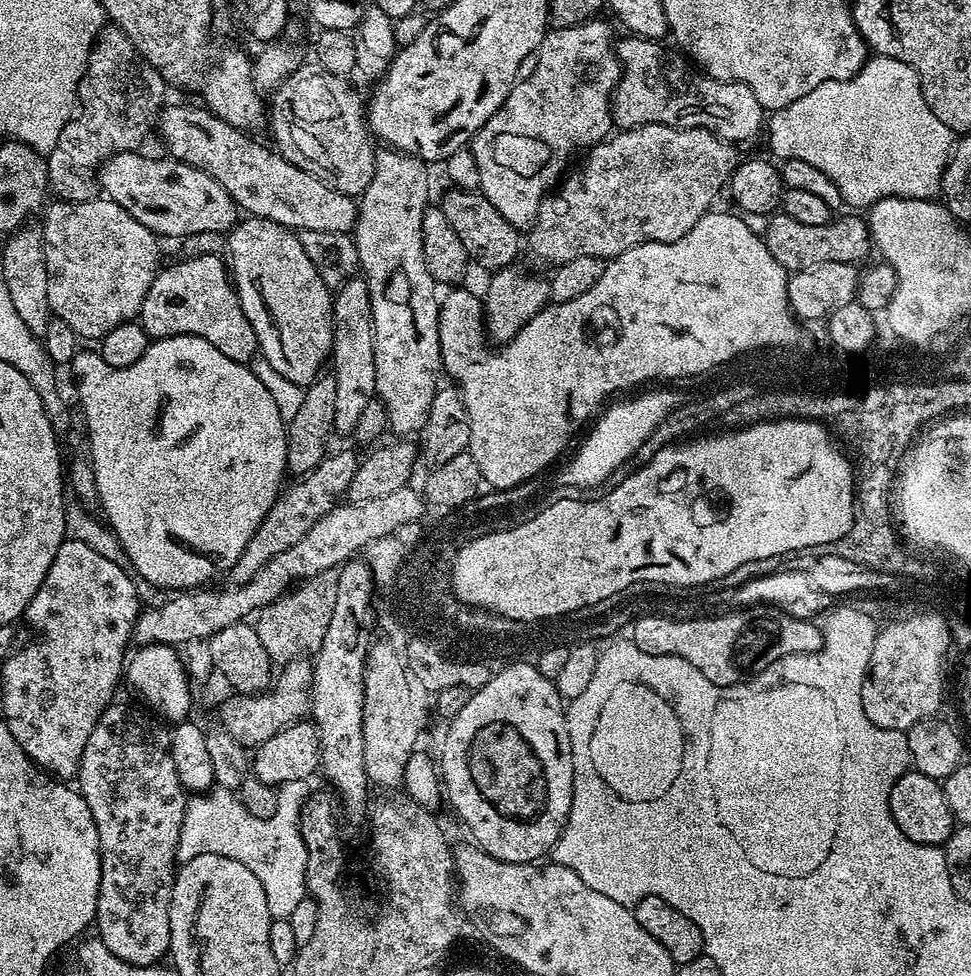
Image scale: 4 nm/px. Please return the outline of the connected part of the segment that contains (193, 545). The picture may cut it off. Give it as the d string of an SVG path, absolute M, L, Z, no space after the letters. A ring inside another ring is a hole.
M166 336L149 343L146 354L134 362L134 366L115 368L102 362L99 351L77 351L72 359L70 371L76 375L76 392L80 395L80 408L84 411L84 424L88 427L88 448L92 451L90 463L94 470L96 500L104 511L103 519L107 527L118 538L122 550L126 550L131 571L141 581L153 584L156 588L176 588L172 590L195 590L213 583L215 576L228 574L239 556L246 550L250 538L254 537L259 524L281 494L285 483L288 459L288 429L274 398L266 391L266 386L254 378L251 367L234 362L222 354L206 338L197 336Z

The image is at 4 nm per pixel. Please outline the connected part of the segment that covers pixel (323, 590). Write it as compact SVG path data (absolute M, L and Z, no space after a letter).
M336 570L307 577L255 613L254 627L271 661L283 666L319 652L322 638L326 638L326 626L330 626L330 614L334 614L339 577Z

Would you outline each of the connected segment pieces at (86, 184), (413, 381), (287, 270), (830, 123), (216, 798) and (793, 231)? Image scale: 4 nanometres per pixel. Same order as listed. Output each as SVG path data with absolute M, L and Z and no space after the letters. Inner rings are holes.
M112 30L112 33L101 35L98 43L93 47L92 54L88 58L88 66L84 69L84 76L80 78L80 85L76 91L76 98L78 101L78 111L73 115L72 119L68 121L67 126L62 130L62 134L58 134L58 142L54 142L54 150L50 150L46 154L48 163L48 187L51 195L60 202L71 202L77 204L83 200L91 200L98 192L98 173L100 165L108 160L114 154L122 154L123 152L137 151L141 146L140 143L148 136L148 131L153 131L154 125L157 123L160 115L160 109L165 107L166 99L164 100L164 90L166 90L166 83L163 77L160 76L158 70L150 65L138 54L136 47L130 42L130 38L126 38L126 34L119 30Z
M387 146L381 147L376 154L376 169L374 170L374 178L370 178L370 186L366 186L366 190L358 198L358 211L356 213L356 227L354 229L354 239L356 242L356 249L358 250L358 262L360 263L360 272L362 273L362 278L368 283L368 289L370 290L370 310L374 314L374 378L376 379L376 396L379 400L386 406L386 414L388 415L388 427L394 433L397 432L397 437L400 438L412 438L412 435L423 433L424 427L428 422L428 415L430 414L431 403L434 402L434 394L436 393L438 385L441 383L440 376L442 377L442 365L440 362L440 301L441 297L436 296L436 291L438 291L438 285L436 279L430 274L430 270L426 266L426 254L422 250L422 218L424 217L424 212L428 207L430 207L430 200L428 200L428 168L429 165L425 161L419 160L417 156L411 156L405 152L397 152L394 148L389 148Z
M248 216L227 233L226 256L230 261L230 276L236 293L240 295L240 305L250 326L254 326L259 355L270 362L270 366L274 366L282 378L290 378L290 382L301 386L311 384L321 375L323 368L320 367L323 364L325 367L332 350L333 293L324 285L322 278L318 278L314 262L310 262L306 250L302 250L299 235L278 222L270 222L260 216Z
M873 55L849 80L822 82L822 86L814 86L810 94L802 94L798 102L775 109L767 117L766 136L767 132L771 155L777 161L801 160L818 166L818 170L838 186L845 205L853 204L856 210L868 210L872 204L891 196L907 200L939 197L944 167L954 147L953 132L926 106L926 98L922 98L918 74L909 64L893 56Z
M309 781L286 782L278 788L278 810L270 814L270 818L254 818L240 805L239 799L225 788L213 787L211 790L196 794L184 805L180 845L176 851L177 861L183 862L198 854L222 854L234 858L234 862L242 862L258 882L262 882L262 890L266 890L266 906L270 906L270 914L274 918L286 918L294 914L298 902L306 898L306 846L300 833L300 815L302 806L310 795Z
M776 214L767 221L768 229L762 232L764 245L770 250L770 254L774 254L774 260L778 262L778 266L782 266L791 274L801 272L802 270L810 270L810 266L819 266L821 262L846 262L847 264L856 264L860 259L872 252L874 245L871 236L871 230L868 229L868 221L863 215L852 214L856 216L840 216L837 215L830 222L826 222L826 226L802 226L802 222L794 222L794 218L783 214Z

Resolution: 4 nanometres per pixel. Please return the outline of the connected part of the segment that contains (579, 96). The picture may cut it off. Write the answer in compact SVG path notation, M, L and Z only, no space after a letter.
M604 18L588 20L569 28L552 28L545 32L531 68L532 73L528 77L525 75L517 79L506 102L502 102L500 109L470 141L474 162L478 162L479 191L492 203L494 210L498 210L502 218L506 218L506 222L521 230L531 229L538 218L538 210L546 193L569 167L568 155L579 144L598 144L613 131L612 94L622 75L612 28Z

